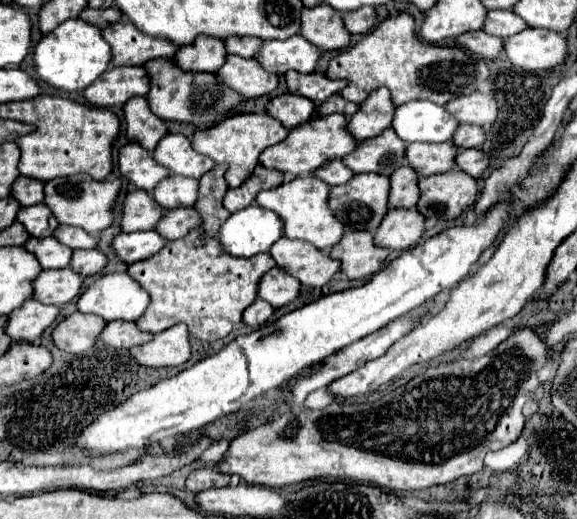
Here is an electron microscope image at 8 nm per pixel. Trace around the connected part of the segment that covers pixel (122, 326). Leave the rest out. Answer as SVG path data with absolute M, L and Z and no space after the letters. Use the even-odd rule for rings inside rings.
M114 320L114 322L108 322L108 326L102 330L100 340L112 348L132 348L132 346L150 342L152 334L138 330L136 322Z

